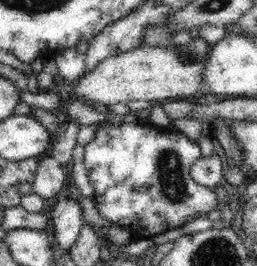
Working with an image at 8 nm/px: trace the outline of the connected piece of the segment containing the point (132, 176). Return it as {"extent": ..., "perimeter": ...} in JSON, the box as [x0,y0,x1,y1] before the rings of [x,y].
{"extent":[84,123,218,239],"perimeter":[[[99,123],[94,139],[85,145],[84,163],[89,182],[94,189],[93,202],[99,215],[113,225],[128,230],[133,239],[151,239],[158,233],[182,226],[190,215],[208,215],[218,205],[216,188],[204,187],[190,175],[192,165],[202,157],[196,140],[177,129],[155,127],[151,123]]]}

